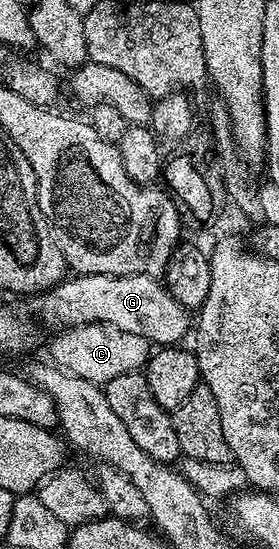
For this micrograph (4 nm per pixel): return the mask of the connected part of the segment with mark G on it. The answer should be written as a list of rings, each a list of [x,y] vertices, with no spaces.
[[[76,274],[52,287],[41,298],[44,299],[40,302],[40,314],[55,328],[104,322],[119,330],[134,332],[134,336],[147,338],[149,343],[160,348],[183,343],[184,333],[190,330],[189,311],[170,296],[163,281],[151,274]]]

